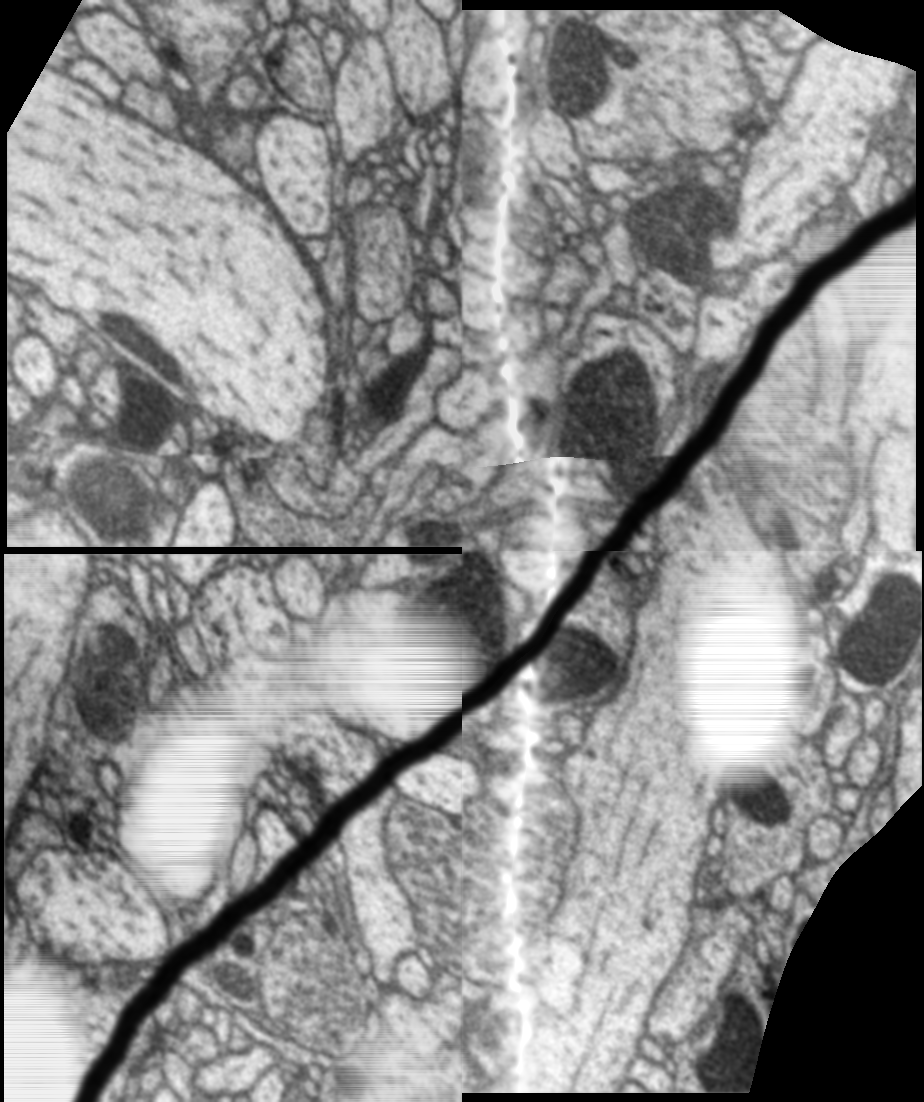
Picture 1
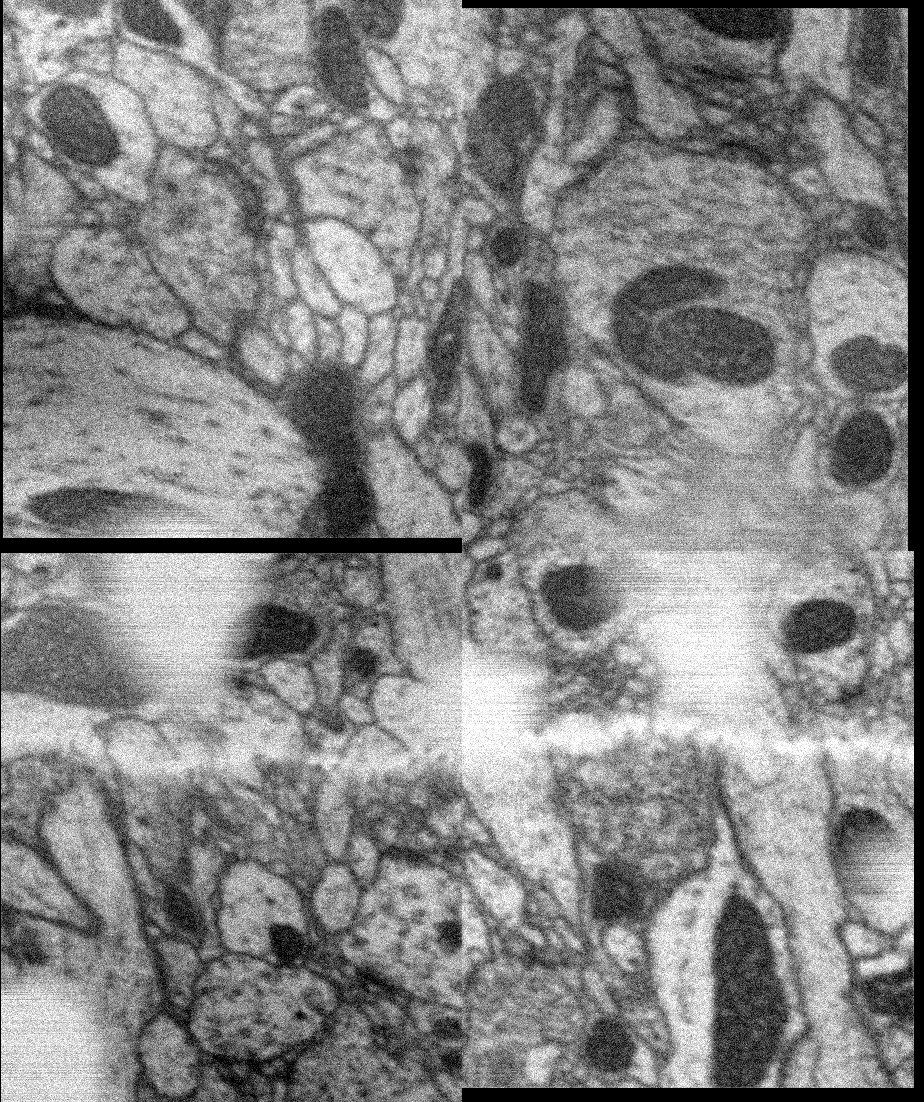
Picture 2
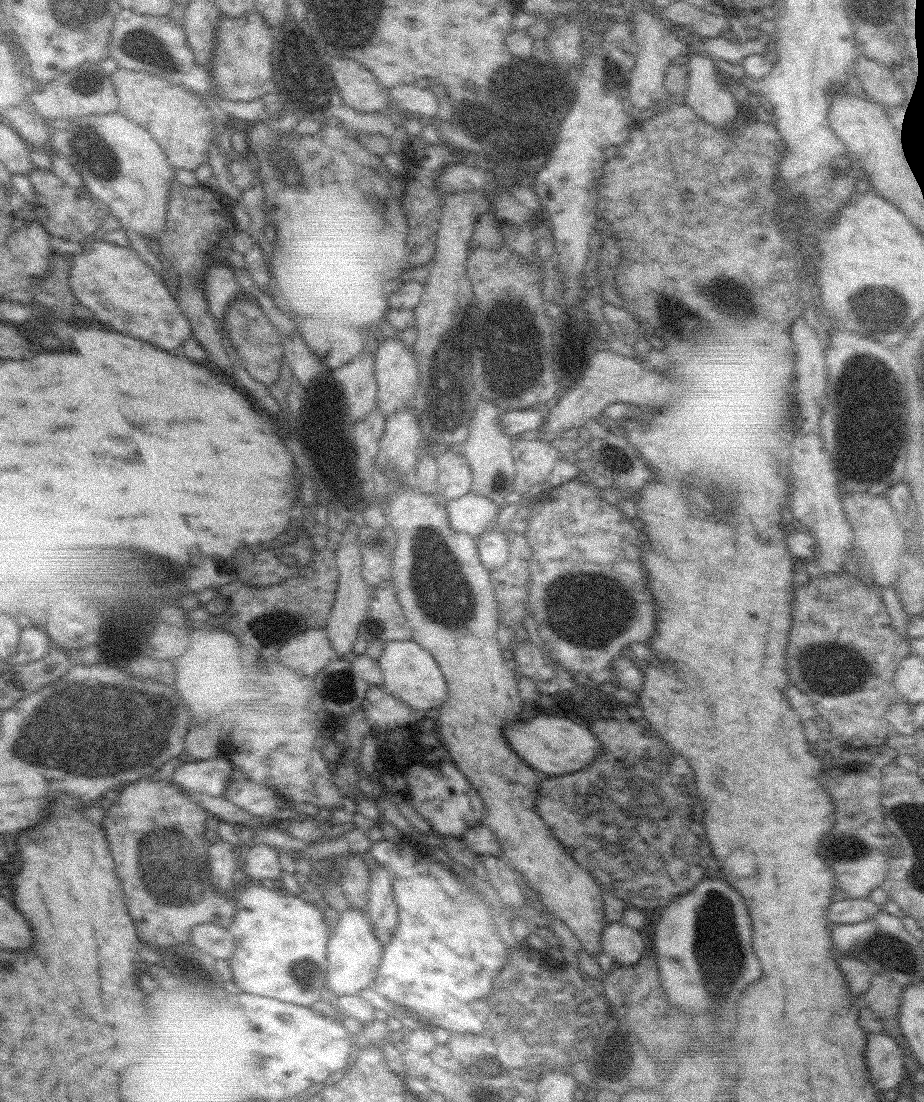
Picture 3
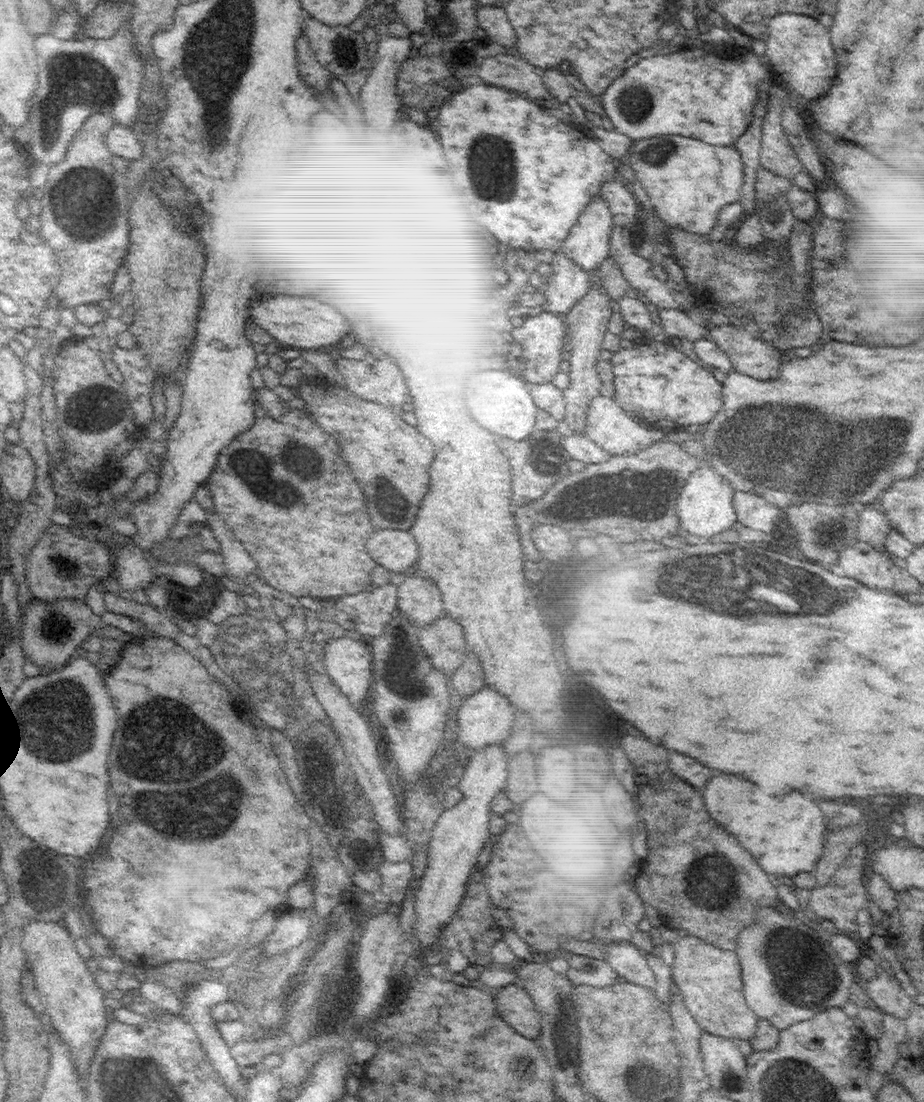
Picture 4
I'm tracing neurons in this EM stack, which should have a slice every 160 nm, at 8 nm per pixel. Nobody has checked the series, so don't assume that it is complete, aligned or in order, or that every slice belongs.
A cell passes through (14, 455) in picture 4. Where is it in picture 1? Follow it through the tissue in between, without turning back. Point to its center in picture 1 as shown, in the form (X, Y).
(865, 764)

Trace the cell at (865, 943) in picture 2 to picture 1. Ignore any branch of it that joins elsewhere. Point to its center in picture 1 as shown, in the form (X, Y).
(654, 1077)

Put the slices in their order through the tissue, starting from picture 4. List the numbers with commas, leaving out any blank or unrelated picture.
4, 2, 3, 1

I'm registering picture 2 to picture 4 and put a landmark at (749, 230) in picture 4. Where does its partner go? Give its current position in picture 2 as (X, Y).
(196, 873)

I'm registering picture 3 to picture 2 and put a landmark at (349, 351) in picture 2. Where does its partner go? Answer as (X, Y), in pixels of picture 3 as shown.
(340, 355)

